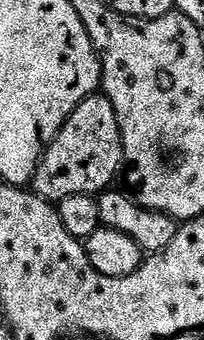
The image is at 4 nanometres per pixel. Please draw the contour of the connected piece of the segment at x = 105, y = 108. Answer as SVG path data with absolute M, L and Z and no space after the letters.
M97 91L87 97L66 119L48 150L40 158L36 174L32 176L31 190L47 201L58 203L70 195L91 193L99 195L117 180L124 163L124 148L120 124L114 115L114 103Z

